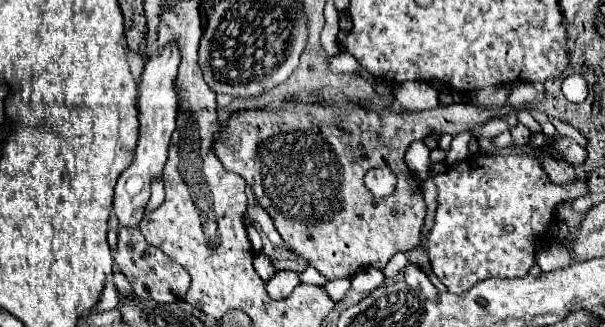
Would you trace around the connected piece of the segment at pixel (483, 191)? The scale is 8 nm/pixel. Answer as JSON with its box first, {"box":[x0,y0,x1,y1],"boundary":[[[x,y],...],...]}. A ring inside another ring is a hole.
{"box":[426,155,588,295],"boundary":[[[474,155],[460,163],[454,163],[446,173],[432,177],[438,189],[438,209],[436,225],[426,237],[426,253],[436,277],[446,285],[454,295],[464,295],[472,285],[488,279],[490,275],[498,277],[522,277],[528,275],[528,269],[536,265],[536,251],[540,249],[544,237],[550,231],[554,219],[554,209],[564,201],[574,201],[588,191],[586,179],[576,177],[572,183],[556,185],[548,179],[542,169],[542,161],[536,155]],[[504,225],[514,225],[514,231],[504,231]]]}

